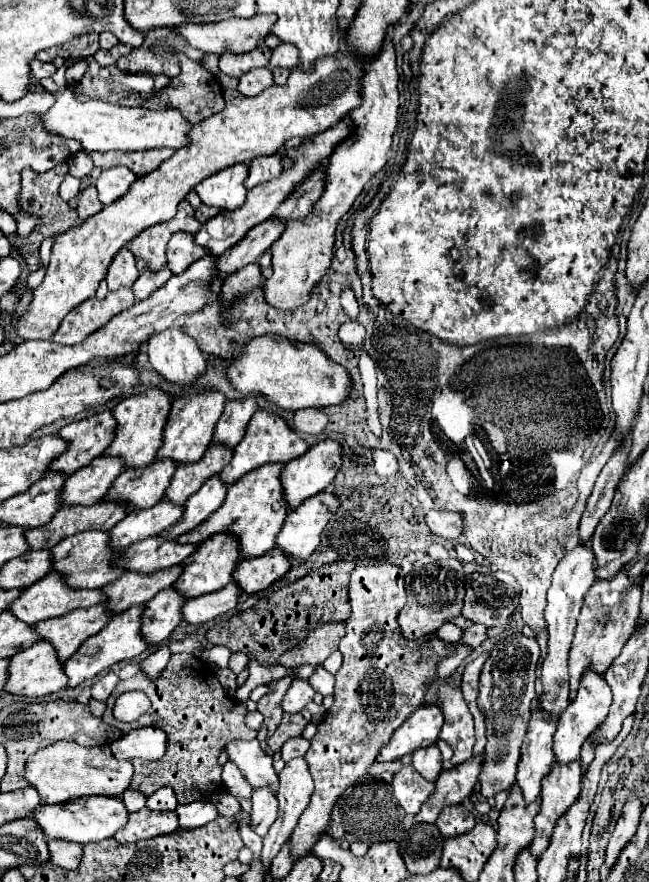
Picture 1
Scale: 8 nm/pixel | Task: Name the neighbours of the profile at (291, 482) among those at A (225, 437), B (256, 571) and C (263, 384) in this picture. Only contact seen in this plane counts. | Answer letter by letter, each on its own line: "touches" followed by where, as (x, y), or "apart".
A: apart
B: apart
C: apart

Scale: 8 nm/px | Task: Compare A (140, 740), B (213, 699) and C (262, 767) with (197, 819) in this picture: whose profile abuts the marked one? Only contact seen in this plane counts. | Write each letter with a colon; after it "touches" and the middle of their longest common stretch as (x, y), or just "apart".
A: apart
B: touches (193, 800)
C: apart

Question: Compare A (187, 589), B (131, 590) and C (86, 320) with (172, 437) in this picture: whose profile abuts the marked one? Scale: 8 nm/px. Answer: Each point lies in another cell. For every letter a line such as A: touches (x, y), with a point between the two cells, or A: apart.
A: apart
B: apart
C: apart

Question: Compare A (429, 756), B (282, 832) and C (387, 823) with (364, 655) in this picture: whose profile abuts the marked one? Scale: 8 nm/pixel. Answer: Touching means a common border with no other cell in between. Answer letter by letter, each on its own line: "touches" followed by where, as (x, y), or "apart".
A: apart
B: touches (309, 799)
C: touches (339, 797)

